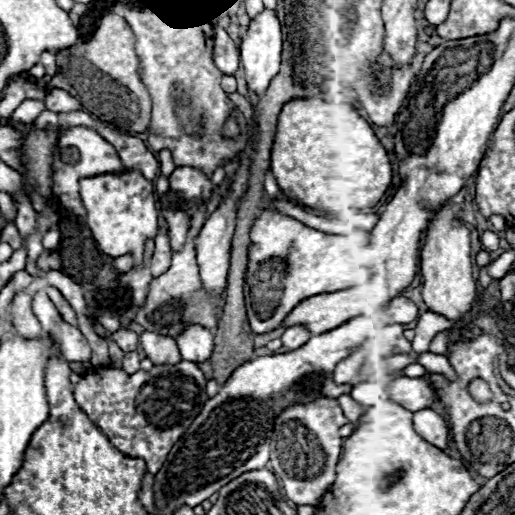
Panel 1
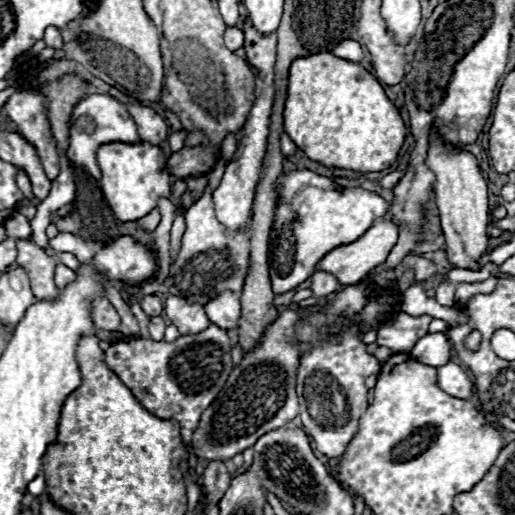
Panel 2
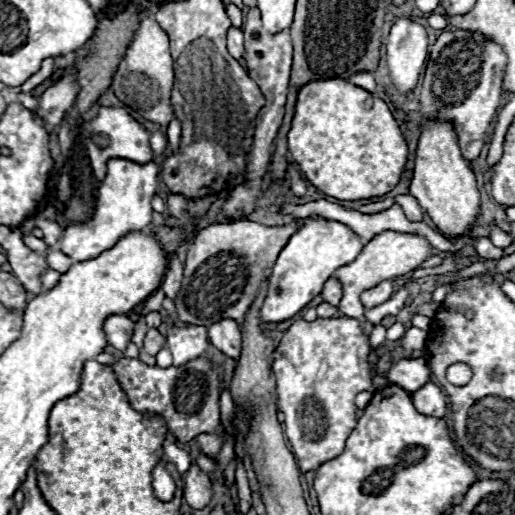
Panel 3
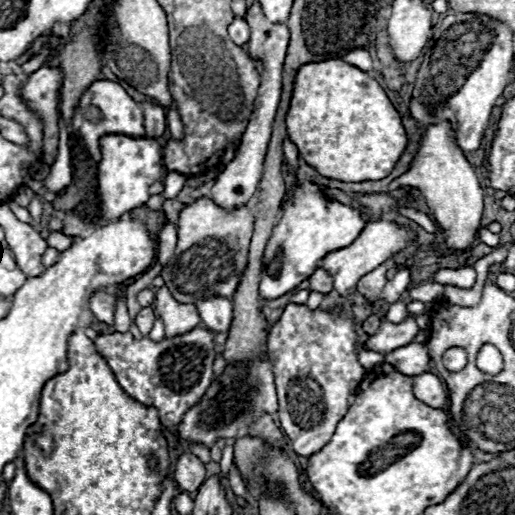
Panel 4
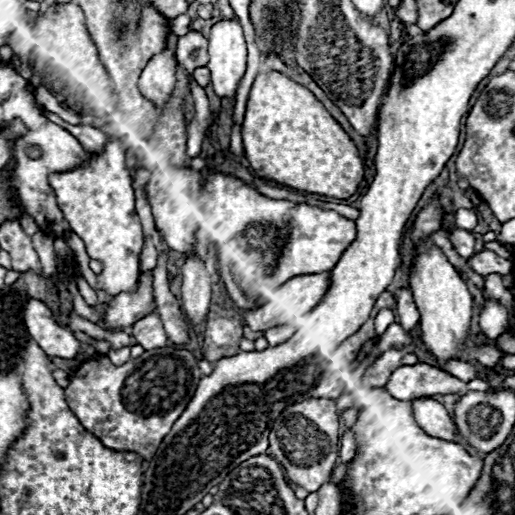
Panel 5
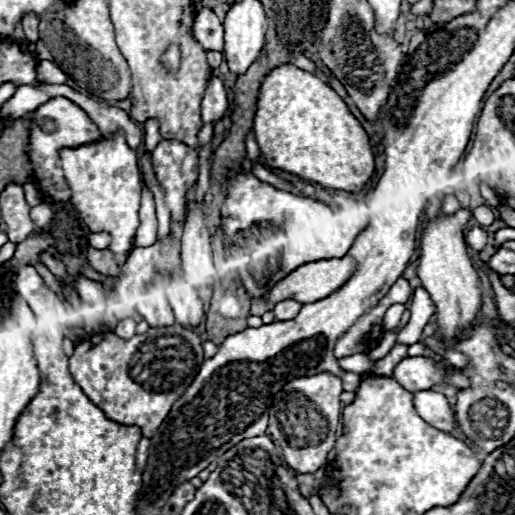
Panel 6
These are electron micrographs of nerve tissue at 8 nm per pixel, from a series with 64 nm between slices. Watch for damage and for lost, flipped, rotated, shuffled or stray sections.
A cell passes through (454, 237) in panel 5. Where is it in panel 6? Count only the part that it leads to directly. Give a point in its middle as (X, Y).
(478, 239)

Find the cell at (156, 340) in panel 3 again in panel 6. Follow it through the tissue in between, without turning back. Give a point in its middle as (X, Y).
(126, 331)

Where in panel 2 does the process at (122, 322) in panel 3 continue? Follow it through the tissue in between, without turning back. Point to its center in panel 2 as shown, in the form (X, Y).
(104, 317)

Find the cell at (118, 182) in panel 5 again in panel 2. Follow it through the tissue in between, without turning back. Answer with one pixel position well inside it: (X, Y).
(134, 175)

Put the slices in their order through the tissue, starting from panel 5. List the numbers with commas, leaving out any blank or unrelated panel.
5, 6, 1, 2, 4, 3

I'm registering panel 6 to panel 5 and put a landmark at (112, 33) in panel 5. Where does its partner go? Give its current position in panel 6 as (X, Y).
(127, 14)

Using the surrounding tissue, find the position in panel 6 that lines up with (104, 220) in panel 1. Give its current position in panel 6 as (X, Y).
(89, 193)

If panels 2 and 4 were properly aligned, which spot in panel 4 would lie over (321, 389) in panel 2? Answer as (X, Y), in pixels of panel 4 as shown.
(302, 391)

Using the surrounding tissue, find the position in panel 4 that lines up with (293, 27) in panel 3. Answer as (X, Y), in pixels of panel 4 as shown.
(294, 9)

